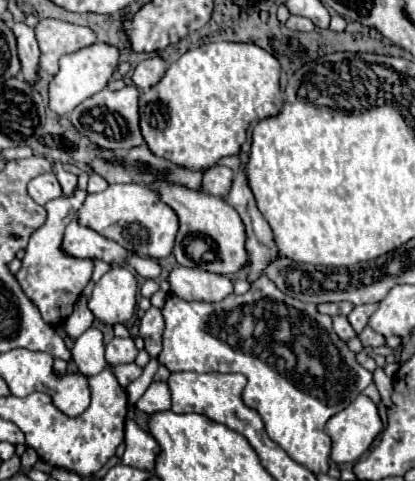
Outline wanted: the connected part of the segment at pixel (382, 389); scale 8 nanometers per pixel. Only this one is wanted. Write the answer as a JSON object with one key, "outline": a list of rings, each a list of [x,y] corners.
{"outline":[[[377,368],[377,370],[373,372],[373,378],[375,378],[375,386],[377,386],[377,390],[379,390],[381,398],[383,398],[383,404],[385,404],[385,406],[389,406],[389,404],[391,404],[391,392],[393,392],[393,384],[389,382],[387,374],[383,372],[383,368]]]}

